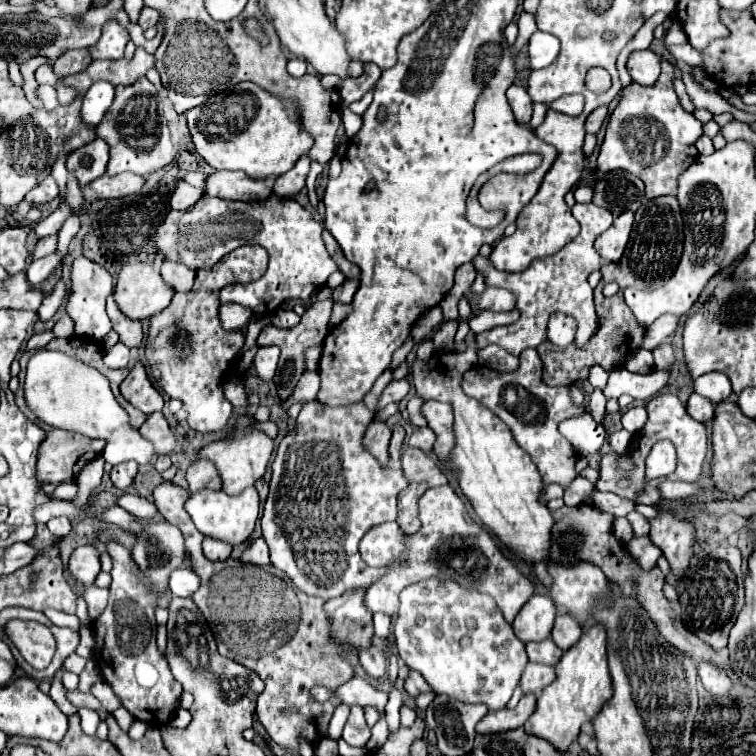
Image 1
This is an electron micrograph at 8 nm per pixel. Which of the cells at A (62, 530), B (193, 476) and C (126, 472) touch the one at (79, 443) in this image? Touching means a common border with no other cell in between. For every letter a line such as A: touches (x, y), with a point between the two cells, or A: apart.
A: apart
B: apart
C: apart

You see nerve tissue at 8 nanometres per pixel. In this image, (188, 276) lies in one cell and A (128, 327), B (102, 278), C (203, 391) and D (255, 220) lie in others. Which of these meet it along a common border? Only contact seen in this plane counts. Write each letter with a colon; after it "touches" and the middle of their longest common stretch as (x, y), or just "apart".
A: apart
B: apart
C: touches (190, 286)
D: touches (180, 262)

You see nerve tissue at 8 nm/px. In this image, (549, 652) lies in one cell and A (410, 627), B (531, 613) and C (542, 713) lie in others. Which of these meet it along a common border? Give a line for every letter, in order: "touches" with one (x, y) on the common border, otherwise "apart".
A: touches (526, 653)
B: touches (537, 640)
C: touches (560, 658)

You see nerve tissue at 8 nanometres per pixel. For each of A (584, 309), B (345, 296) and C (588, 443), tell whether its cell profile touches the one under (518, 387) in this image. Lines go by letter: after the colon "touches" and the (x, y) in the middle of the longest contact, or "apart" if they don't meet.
A: touches (526, 348)
B: apart
C: touches (565, 437)

